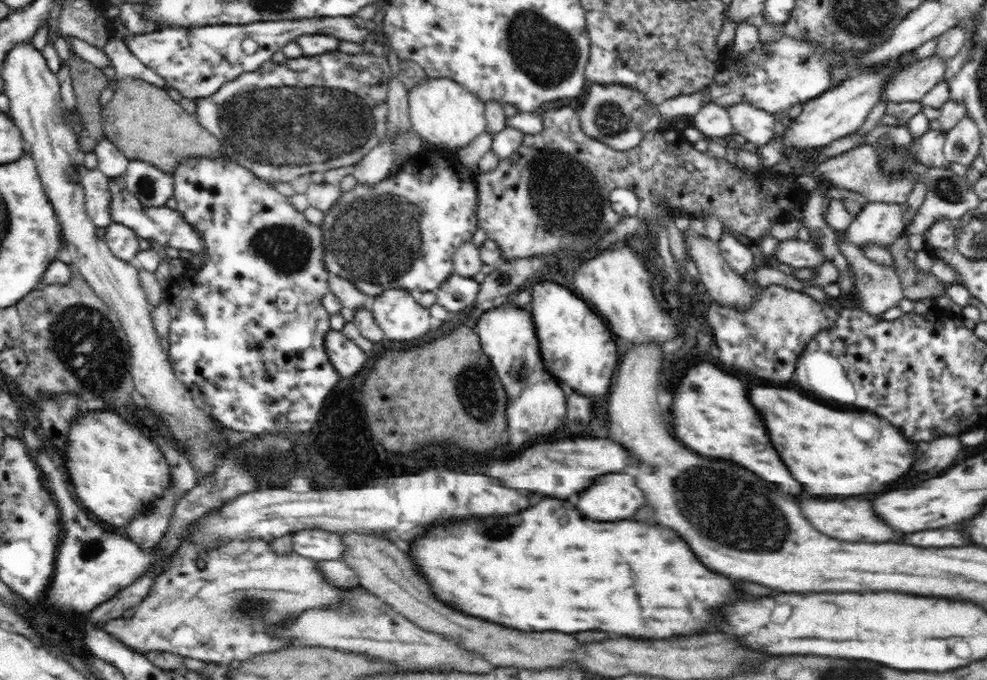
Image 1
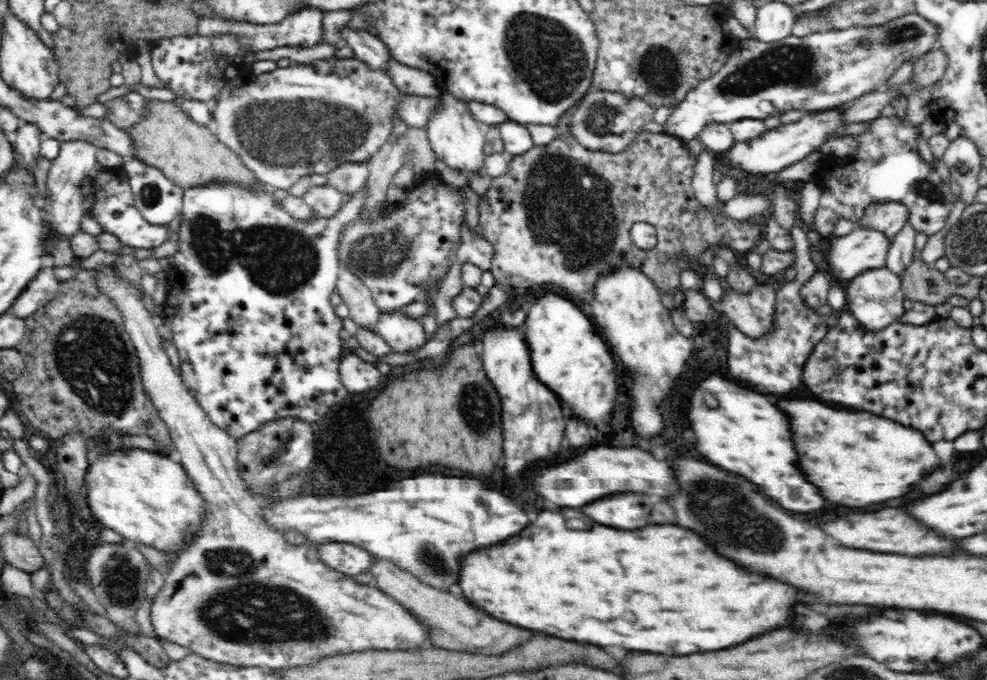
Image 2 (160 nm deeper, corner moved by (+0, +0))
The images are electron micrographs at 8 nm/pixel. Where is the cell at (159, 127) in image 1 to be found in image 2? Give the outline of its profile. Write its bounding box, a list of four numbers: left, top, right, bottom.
[126,100,263,190]

